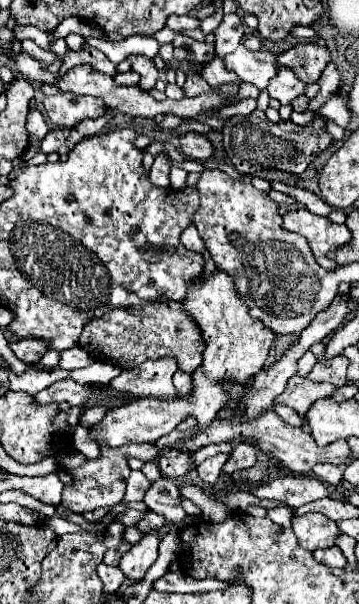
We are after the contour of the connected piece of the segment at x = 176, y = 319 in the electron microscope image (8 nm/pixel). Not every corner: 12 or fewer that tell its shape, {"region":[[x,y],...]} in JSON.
{"region":[[181,301],[113,309],[81,337],[95,361],[131,369],[175,357],[193,373],[203,335]]}

